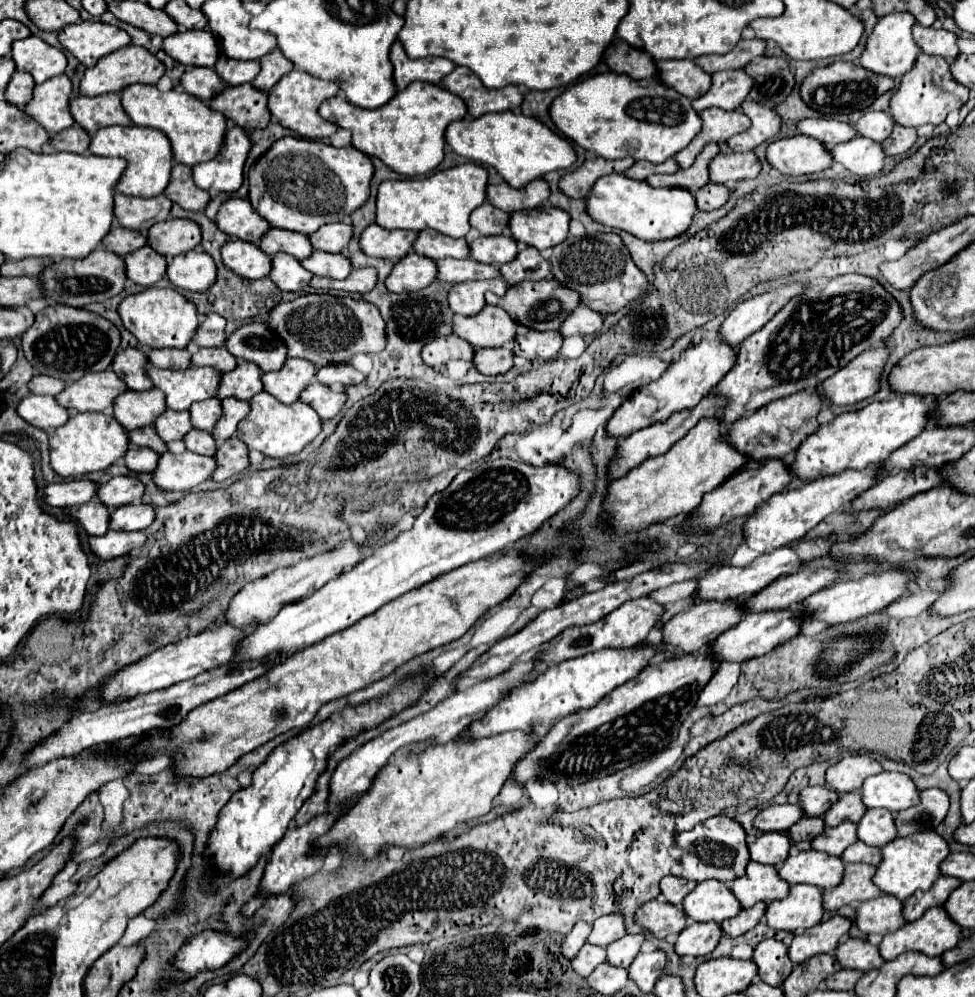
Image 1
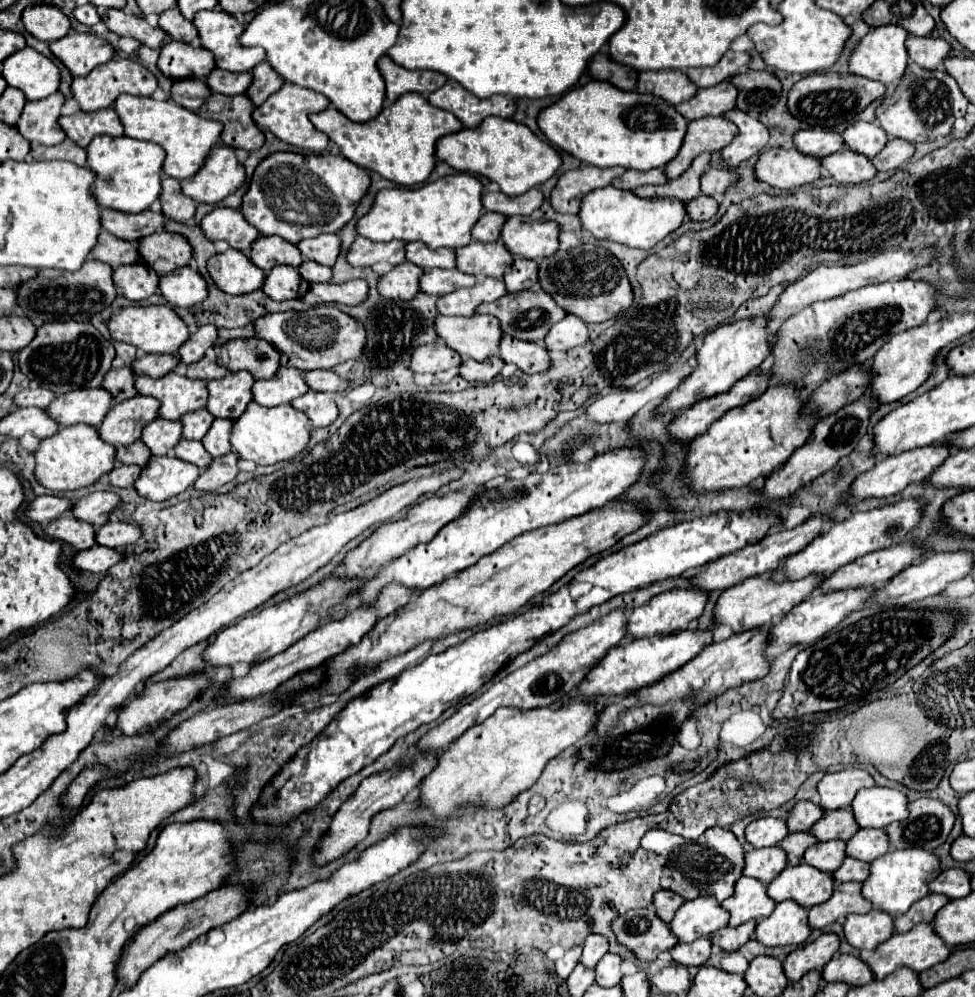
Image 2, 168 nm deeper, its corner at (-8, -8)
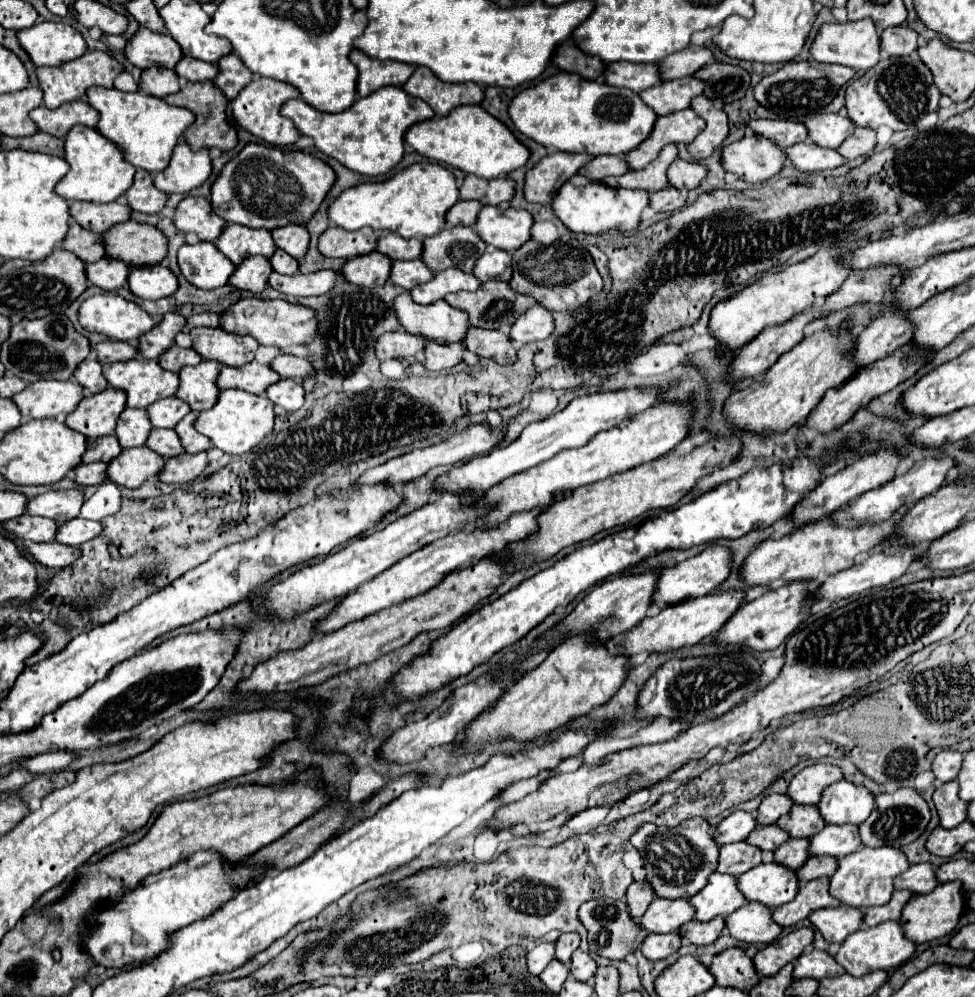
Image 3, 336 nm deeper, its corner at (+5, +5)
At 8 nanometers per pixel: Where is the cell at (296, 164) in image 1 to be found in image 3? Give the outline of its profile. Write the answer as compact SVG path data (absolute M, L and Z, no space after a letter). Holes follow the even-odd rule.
M253 142L229 160L217 176L211 188L211 206L225 222L275 230L287 224L305 224L319 210L333 184L335 170L321 158Z

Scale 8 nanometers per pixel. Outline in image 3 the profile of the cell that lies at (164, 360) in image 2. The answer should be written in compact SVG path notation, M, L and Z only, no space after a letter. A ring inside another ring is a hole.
M107 340L95 346L97 350L97 360L103 366L111 366L115 362L125 362L125 360L133 360L135 356L139 356L139 350L135 344L129 342L115 342L115 340Z

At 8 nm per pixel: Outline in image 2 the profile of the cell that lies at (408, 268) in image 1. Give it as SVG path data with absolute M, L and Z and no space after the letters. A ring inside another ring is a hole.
M408 261L396 265L390 273L382 275L378 281L378 293L386 299L394 301L408 301L416 297L420 291L418 279L422 269L416 269L416 265L408 265Z

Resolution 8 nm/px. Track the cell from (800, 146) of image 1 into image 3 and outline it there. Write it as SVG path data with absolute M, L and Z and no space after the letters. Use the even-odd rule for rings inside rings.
M745 136L723 148L723 168L749 184L773 178L785 162L785 150L763 136Z

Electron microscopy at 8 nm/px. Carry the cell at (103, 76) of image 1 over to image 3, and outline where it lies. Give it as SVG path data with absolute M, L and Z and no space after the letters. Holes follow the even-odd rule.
M87 52L77 60L71 60L69 64L61 64L61 66L51 66L51 68L37 68L37 76L41 82L41 90L43 90L43 104L47 108L57 108L65 102L73 102L73 100L81 100L85 98L87 88L91 86L105 86L105 88L113 88L113 80L117 74L121 74L125 68L107 52Z

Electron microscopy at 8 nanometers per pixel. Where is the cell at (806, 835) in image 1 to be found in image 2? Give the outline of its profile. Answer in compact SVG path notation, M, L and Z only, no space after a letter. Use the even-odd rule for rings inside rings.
M788 833L782 841L780 841L780 849L786 851L788 857L788 865L798 865L802 863L802 855L804 851L814 845L816 839L810 833Z

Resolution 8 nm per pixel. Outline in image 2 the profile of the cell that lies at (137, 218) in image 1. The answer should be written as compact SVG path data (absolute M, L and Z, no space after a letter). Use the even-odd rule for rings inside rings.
M114 209L100 211L100 225L108 233L124 241L138 241L150 233L158 233L162 229L164 215L160 211L140 211L140 213L122 213Z

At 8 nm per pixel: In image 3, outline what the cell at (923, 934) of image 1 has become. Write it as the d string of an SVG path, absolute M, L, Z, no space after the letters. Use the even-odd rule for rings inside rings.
M891 920L887 924L879 924L875 928L861 928L855 934L851 934L843 942L835 960L839 960L839 964L843 964L847 974L863 976L873 970L891 970L891 968L907 962L913 956L915 948L917 948L917 944L913 940L907 940L907 936L903 936L903 924Z

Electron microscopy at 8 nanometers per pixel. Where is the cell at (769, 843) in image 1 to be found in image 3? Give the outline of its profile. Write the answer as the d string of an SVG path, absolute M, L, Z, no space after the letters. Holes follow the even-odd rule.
M747 842L723 844L717 872L741 876L743 872L747 872L759 864L761 864L761 848L751 846Z

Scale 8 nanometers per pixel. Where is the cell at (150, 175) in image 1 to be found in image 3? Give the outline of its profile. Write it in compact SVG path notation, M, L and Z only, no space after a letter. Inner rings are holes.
M75 126L65 136L65 160L71 170L57 184L55 192L65 200L87 200L87 202L113 202L121 198L135 176L135 166L127 164L117 144L111 144L101 132L87 126Z

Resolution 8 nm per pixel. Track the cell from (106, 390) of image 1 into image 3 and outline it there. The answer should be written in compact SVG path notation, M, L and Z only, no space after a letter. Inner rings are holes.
M39 380L29 384L23 392L13 396L13 402L19 406L23 420L33 418L57 418L63 420L71 414L79 400L87 396L85 388L79 388L75 380Z

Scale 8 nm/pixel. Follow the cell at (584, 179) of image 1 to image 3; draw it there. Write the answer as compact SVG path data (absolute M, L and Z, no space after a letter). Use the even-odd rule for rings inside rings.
M553 152L545 156L525 176L525 198L529 202L551 204L555 192L595 156Z

